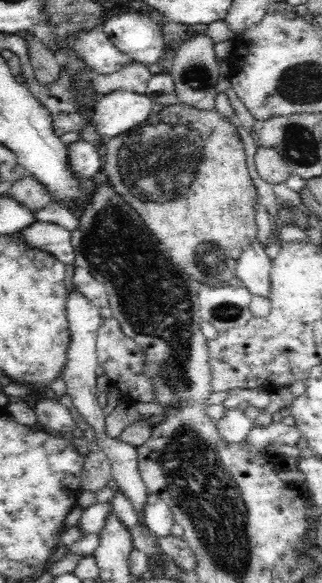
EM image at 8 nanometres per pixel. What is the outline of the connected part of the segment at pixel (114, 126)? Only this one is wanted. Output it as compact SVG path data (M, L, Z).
M112 91L99 95L94 103L93 120L98 134L116 137L144 123L152 114L153 101L146 94Z

